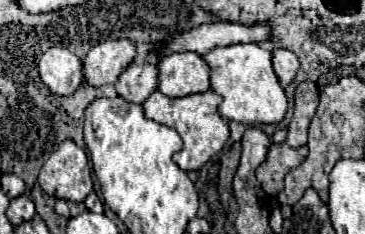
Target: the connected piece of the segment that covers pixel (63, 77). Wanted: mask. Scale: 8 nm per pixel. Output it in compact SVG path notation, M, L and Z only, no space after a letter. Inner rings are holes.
M50 48L38 64L42 82L52 94L70 96L84 80L80 60L66 48Z

